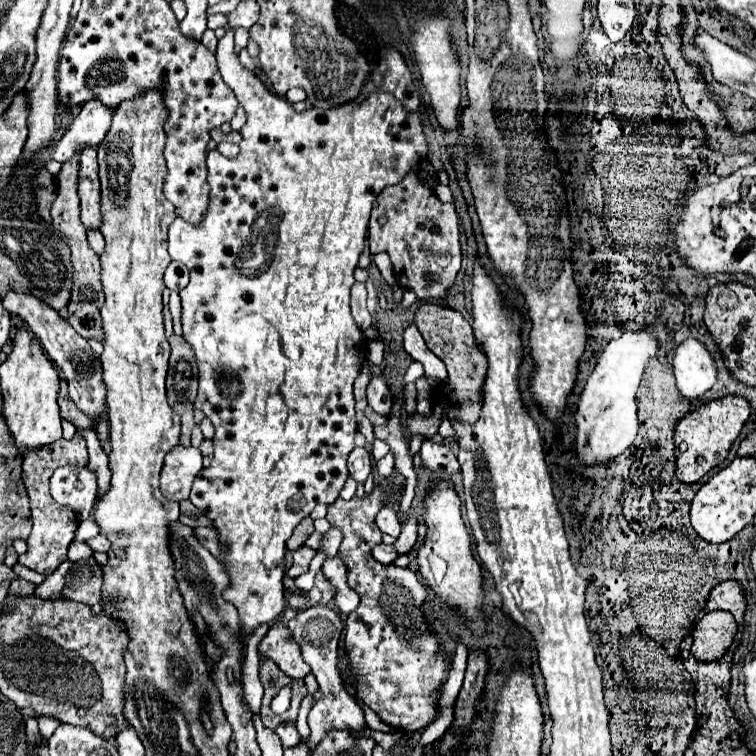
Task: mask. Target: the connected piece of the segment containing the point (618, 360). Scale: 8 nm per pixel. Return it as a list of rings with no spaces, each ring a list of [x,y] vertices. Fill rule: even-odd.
[[[628,331],[620,339],[614,339],[604,347],[594,371],[584,385],[584,391],[580,393],[578,411],[574,415],[578,427],[574,453],[584,467],[612,463],[636,439],[636,391],[642,379],[642,371],[656,357],[656,351],[658,339],[646,331]]]

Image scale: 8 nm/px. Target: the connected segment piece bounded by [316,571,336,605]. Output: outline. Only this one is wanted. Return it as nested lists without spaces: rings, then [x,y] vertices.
[[[320,571],[320,577],[316,577],[316,587],[318,587],[320,593],[322,593],[322,601],[320,601],[320,603],[328,605],[328,603],[334,599],[334,595],[336,595],[336,587],[324,577],[322,571]]]

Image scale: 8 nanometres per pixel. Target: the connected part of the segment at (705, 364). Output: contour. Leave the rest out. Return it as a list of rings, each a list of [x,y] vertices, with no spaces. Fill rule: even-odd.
[[[686,339],[676,347],[672,367],[676,387],[688,401],[700,399],[716,383],[714,359],[710,357],[708,349],[696,339]]]

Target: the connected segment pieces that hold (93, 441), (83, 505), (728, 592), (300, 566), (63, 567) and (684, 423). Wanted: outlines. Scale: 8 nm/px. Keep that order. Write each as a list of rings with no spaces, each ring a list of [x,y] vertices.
[[[90,427],[90,429],[78,429],[76,431],[86,439],[86,445],[88,445],[88,457],[90,457],[90,467],[98,473],[98,479],[100,479],[100,495],[104,495],[104,487],[108,487],[108,455],[102,451],[100,447],[100,441],[96,437],[96,431]]]
[[[58,467],[50,477],[50,493],[56,503],[68,507],[80,521],[84,521],[90,517],[98,499],[96,473],[88,467],[74,467],[74,471]]]
[[[724,581],[724,583],[714,585],[706,601],[718,603],[718,609],[730,611],[734,615],[734,619],[742,619],[744,609],[746,609],[744,591],[736,581]]]
[[[304,545],[304,547],[300,547],[298,551],[292,551],[290,555],[292,555],[292,561],[294,562],[291,568],[288,570],[287,575],[292,578],[296,578],[308,571],[310,567],[310,561],[312,561],[312,557],[316,555],[316,551]]]
[[[69,559],[62,562],[40,586],[35,588],[34,594],[42,599],[54,600],[62,598],[61,591],[64,588],[64,577],[66,577],[73,564]]]
[[[728,395],[728,397],[722,397],[722,399],[710,401],[702,407],[698,407],[696,411],[684,415],[680,419],[680,423],[676,425],[676,433],[674,433],[676,479],[680,483],[696,483],[712,467],[722,463],[728,455],[730,445],[740,435],[748,417],[750,417],[750,403],[742,397],[736,397],[736,395]]]

